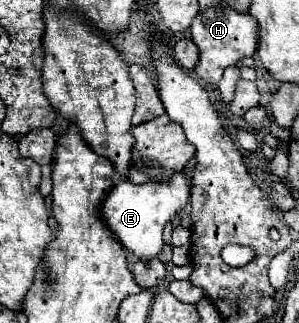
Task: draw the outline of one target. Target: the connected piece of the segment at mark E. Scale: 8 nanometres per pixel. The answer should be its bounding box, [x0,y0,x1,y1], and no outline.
[99,172,191,258]

